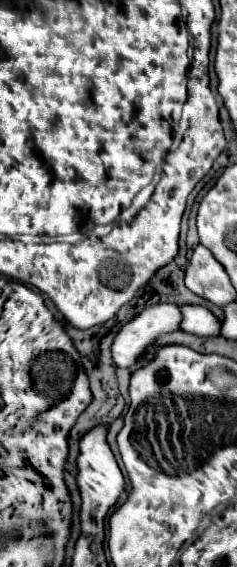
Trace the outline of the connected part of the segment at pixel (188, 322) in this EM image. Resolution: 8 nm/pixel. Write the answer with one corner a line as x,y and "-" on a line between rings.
180,306
182,310
182,330
202,338
216,338
220,336
220,322
218,318
206,310
204,306

